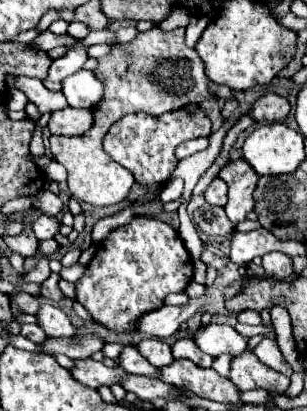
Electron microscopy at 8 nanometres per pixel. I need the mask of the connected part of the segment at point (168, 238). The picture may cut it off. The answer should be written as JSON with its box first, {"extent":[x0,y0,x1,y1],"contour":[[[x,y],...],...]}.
{"extent":[75,215,193,333],"contour":[[[135,215],[131,223],[113,229],[97,245],[95,257],[75,283],[75,299],[97,323],[115,333],[131,333],[135,319],[161,307],[165,295],[181,293],[191,277],[193,263],[177,231],[169,223]]]}

